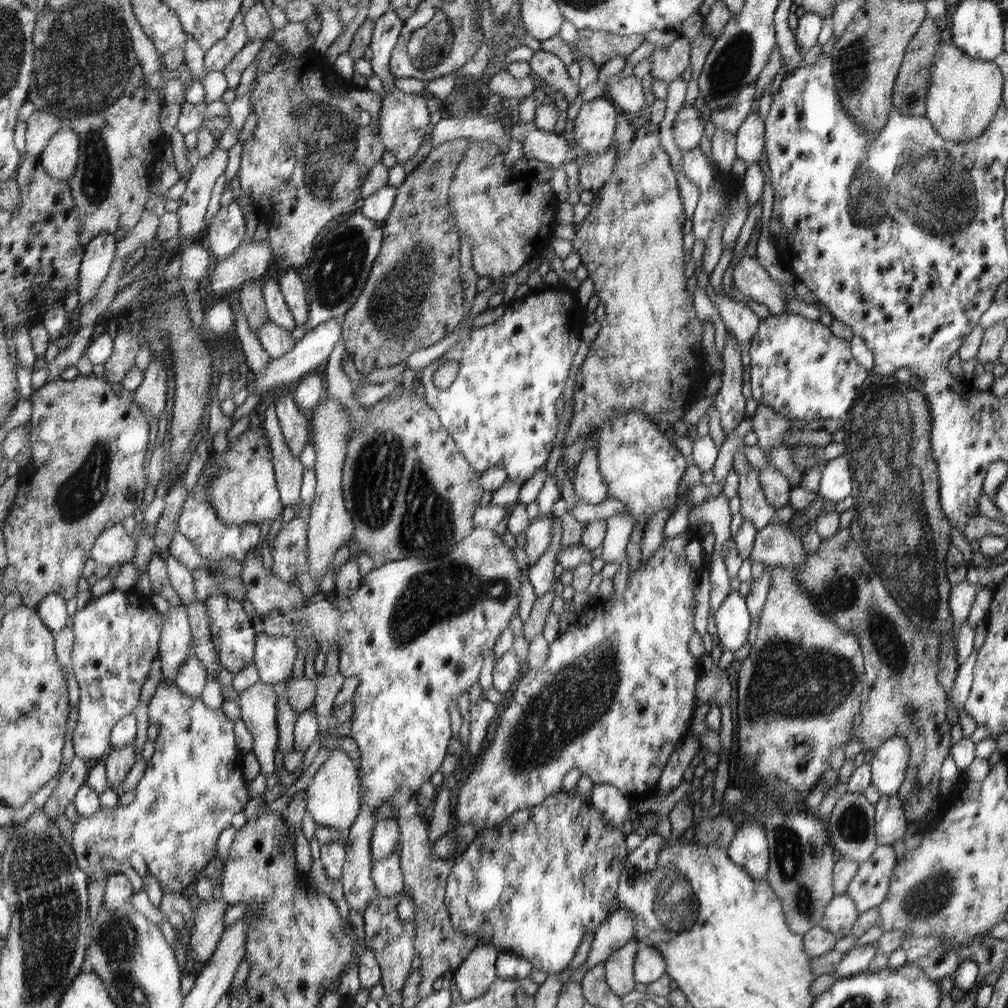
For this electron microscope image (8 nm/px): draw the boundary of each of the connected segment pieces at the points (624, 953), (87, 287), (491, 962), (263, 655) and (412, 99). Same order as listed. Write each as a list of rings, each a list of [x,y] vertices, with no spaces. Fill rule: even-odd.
[[[630,940],[623,948],[614,950],[610,958],[603,962],[606,968],[606,981],[617,996],[623,996],[634,990],[635,959],[638,958],[640,943]]]
[[[106,232],[90,240],[84,250],[79,276],[80,284],[76,293],[79,295],[79,306],[86,305],[100,289],[114,260],[117,242],[116,237]]]
[[[490,944],[478,945],[454,970],[453,979],[462,1001],[475,1000],[483,996],[497,979],[495,964],[499,953]]]
[[[256,633],[254,666],[262,682],[275,685],[293,675],[294,663],[300,644],[292,637],[270,637],[267,633]]]
[[[394,87],[390,93],[383,96],[380,109],[380,136],[388,152],[396,155],[396,162],[407,166],[415,152],[420,148],[426,132],[432,128],[430,112],[426,108],[426,99],[420,94],[404,93]]]

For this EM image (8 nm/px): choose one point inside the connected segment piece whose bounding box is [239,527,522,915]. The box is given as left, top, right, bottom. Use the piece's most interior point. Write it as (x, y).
(416, 632)

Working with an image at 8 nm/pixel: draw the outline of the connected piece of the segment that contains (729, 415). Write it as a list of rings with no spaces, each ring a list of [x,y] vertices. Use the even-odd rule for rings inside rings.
[[[728,331],[725,337],[725,347],[722,352],[724,369],[721,373],[722,386],[716,394],[715,402],[712,406],[716,407],[720,413],[720,423],[723,431],[727,434],[733,430],[742,420],[746,419],[742,373],[742,348],[741,342]]]

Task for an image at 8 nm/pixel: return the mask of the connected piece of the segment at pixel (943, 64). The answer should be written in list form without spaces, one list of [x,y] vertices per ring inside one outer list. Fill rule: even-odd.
[[[939,40],[932,59],[931,86],[928,87],[926,116],[944,139],[966,141],[976,137],[992,122],[1002,102],[1002,70],[994,61],[969,58],[960,48]]]

